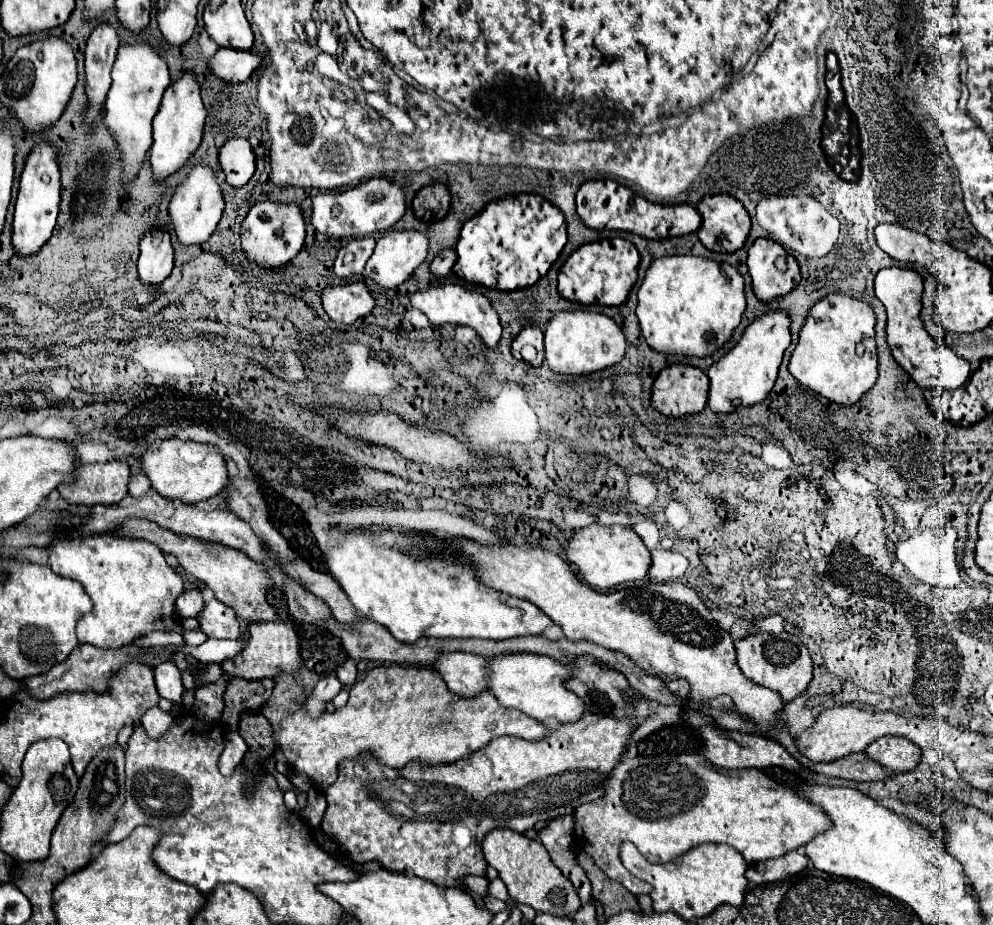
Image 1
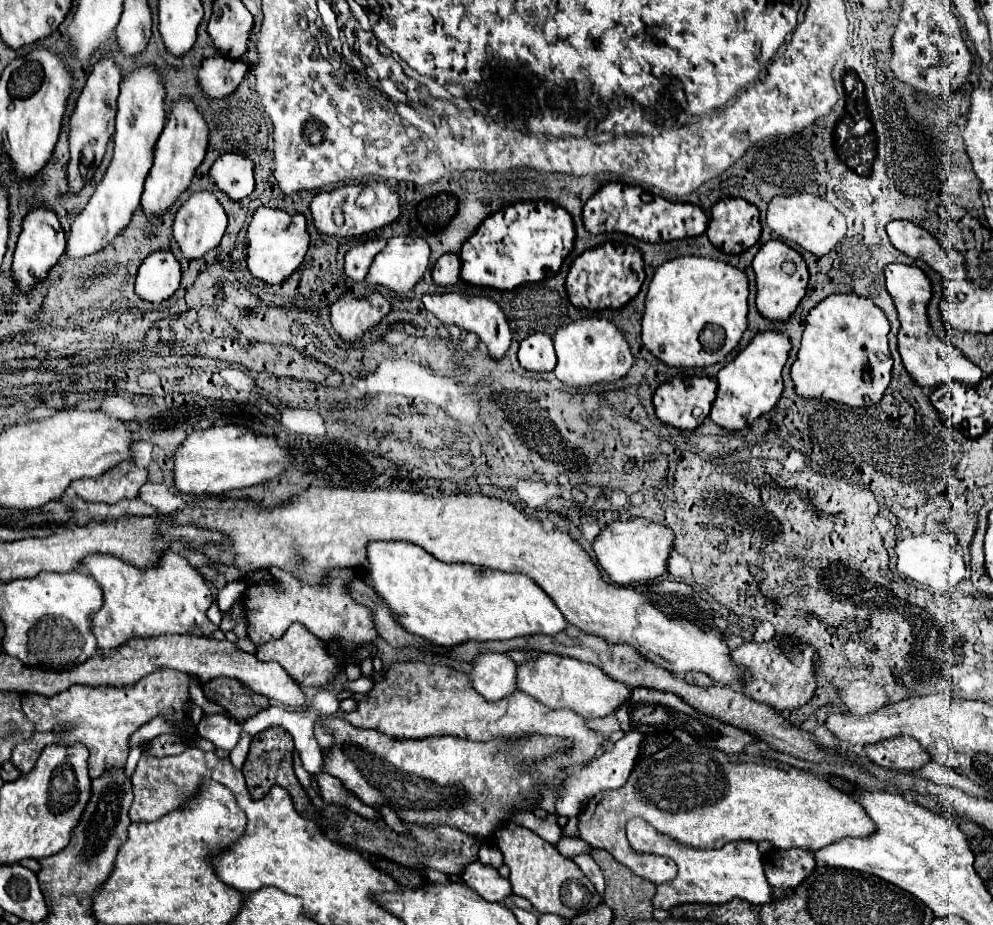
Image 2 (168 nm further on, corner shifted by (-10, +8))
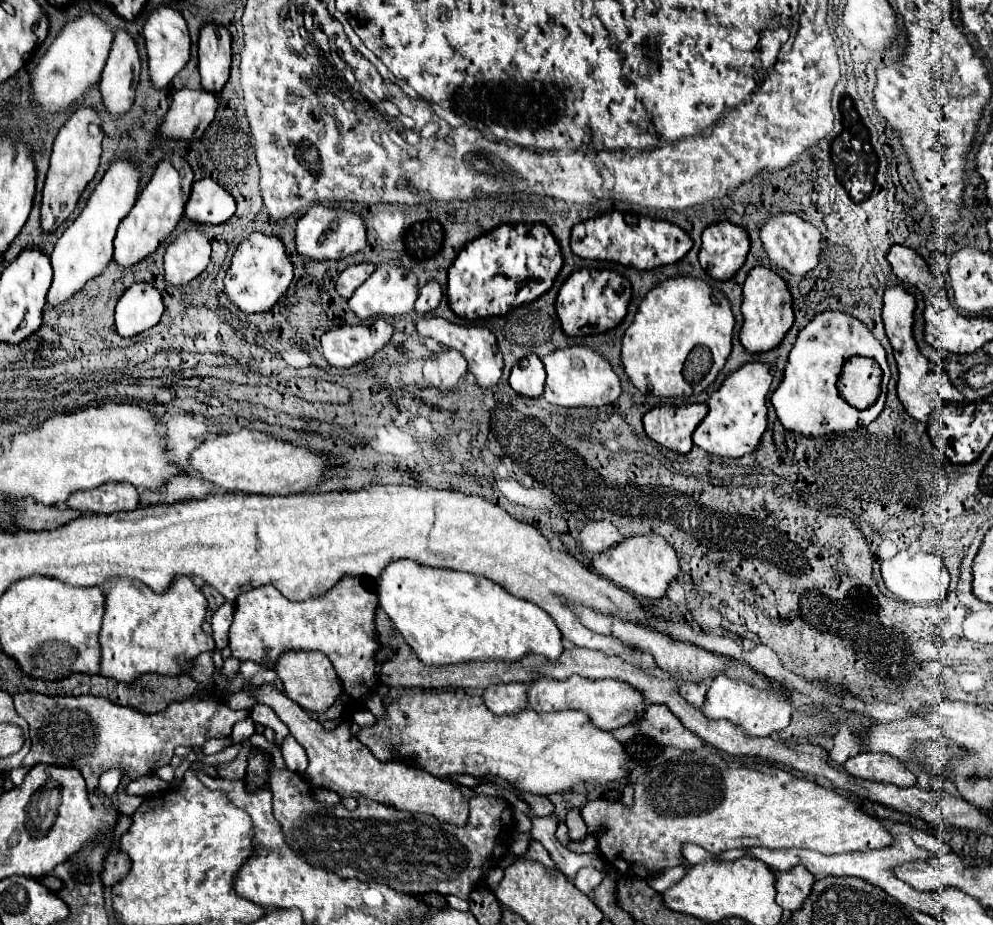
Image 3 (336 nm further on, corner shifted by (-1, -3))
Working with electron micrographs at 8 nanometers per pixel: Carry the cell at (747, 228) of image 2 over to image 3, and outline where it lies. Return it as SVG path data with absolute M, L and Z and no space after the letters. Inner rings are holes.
M723 221L723 223L713 223L703 231L703 245L699 251L699 263L711 277L715 277L715 279L733 277L741 269L741 265L745 263L747 253L749 253L749 235L745 233L743 227Z

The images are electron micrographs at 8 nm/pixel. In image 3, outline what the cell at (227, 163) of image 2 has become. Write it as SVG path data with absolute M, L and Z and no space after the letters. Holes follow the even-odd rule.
M201 179L193 183L191 197L185 207L185 215L197 223L225 223L233 217L237 203L233 195L219 187L215 179Z

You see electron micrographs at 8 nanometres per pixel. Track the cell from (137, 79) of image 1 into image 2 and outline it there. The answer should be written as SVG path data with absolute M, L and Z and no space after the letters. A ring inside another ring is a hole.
M140 68L128 74L122 82L116 114L114 156L86 208L72 222L66 238L66 258L86 258L104 250L128 226L134 210L140 206L144 180L154 162L156 140L164 128L164 96L162 76L158 76L154 68Z

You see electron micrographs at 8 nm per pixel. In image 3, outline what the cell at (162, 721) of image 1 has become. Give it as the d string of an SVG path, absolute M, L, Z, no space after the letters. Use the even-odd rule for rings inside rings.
M113 767L113 769L109 769L109 771L103 775L103 779L99 781L99 791L103 791L105 795L111 795L111 793L119 787L121 777L123 777L121 767Z

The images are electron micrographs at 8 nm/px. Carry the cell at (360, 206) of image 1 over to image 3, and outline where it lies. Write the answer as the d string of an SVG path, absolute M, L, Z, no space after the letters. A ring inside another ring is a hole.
M313 205L299 221L297 221L297 251L303 257L311 257L317 261L323 259L343 259L351 253L361 251L367 245L367 227L365 219L357 211L335 209L325 205Z

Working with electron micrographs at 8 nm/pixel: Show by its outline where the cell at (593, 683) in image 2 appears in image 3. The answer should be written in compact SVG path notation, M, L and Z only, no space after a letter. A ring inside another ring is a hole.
M541 675L541 679L537 679L537 683L529 685L527 699L529 699L529 707L537 713L551 713L551 711L563 711L563 709L583 711L585 715L589 715L591 723L603 731L613 731L613 729L633 723L645 707L643 697L637 695L637 691L623 681L617 681L617 679L593 681L593 679L579 677L579 675L573 675L565 681L545 679Z

